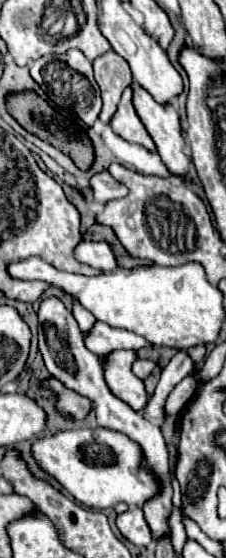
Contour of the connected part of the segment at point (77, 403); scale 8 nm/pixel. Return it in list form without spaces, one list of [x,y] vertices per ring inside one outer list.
[[[56,378],[48,380],[46,384],[56,392],[56,396],[58,396],[58,410],[62,414],[70,414],[70,416],[74,416],[74,418],[80,420],[92,408],[92,402],[90,400],[84,400],[84,396],[72,392],[68,388],[64,388],[64,384],[60,384]]]

